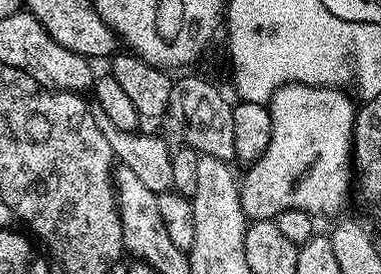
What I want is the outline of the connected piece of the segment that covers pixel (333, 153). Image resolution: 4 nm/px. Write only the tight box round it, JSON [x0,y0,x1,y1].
[239,85,357,222]

